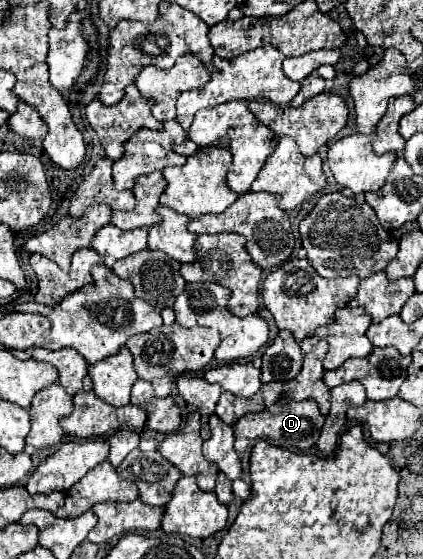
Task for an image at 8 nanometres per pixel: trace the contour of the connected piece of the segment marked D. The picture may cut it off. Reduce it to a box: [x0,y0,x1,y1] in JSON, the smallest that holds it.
[233,399,325,453]

